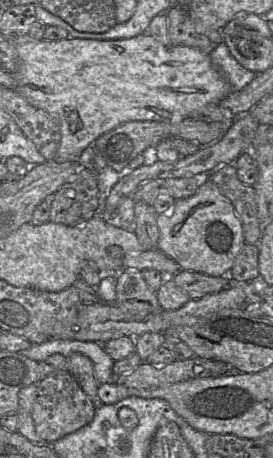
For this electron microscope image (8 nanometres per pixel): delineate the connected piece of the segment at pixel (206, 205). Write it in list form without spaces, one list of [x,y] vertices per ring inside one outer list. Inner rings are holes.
[[[210,180],[202,181],[194,194],[177,199],[172,207],[157,215],[157,250],[172,258],[181,270],[209,276],[227,276],[245,244],[241,221],[232,203]]]

